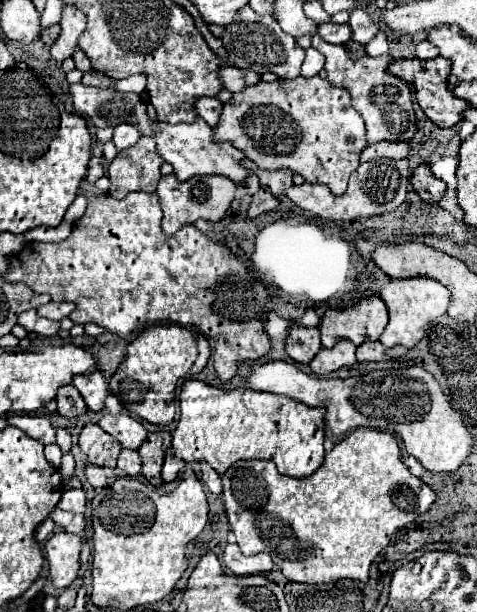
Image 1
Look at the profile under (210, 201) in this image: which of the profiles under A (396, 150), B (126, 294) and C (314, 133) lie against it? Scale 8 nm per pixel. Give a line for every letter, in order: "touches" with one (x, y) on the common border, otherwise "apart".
A: apart
B: touches (162, 216)
C: apart

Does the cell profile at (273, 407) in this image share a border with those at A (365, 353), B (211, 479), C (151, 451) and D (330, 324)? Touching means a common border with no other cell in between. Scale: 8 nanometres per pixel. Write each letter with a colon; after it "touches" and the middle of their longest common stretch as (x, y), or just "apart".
A: apart
B: touches (211, 466)
C: touches (163, 458)
D: apart

